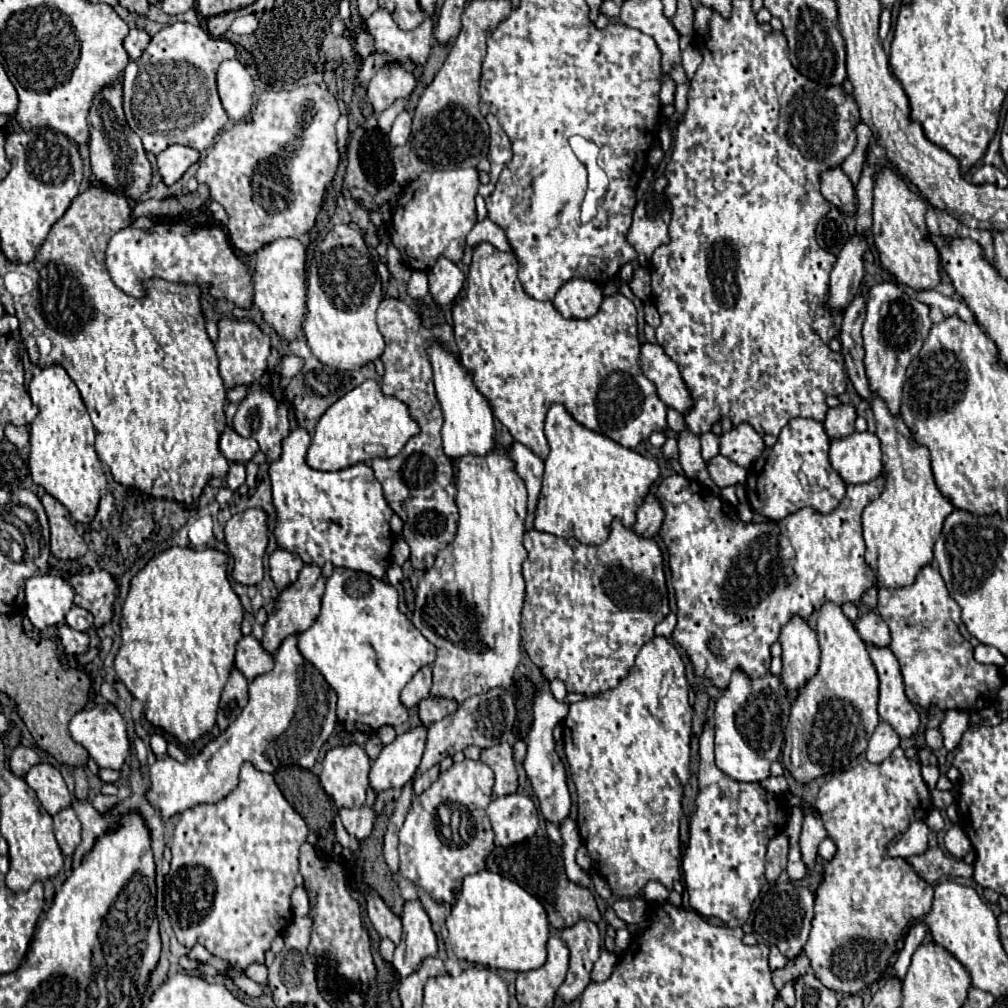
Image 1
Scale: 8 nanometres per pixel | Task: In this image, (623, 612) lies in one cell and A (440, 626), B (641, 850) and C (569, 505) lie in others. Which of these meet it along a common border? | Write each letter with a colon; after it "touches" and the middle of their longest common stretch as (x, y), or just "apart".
A: touches (524, 589)
B: touches (628, 671)
C: touches (583, 542)

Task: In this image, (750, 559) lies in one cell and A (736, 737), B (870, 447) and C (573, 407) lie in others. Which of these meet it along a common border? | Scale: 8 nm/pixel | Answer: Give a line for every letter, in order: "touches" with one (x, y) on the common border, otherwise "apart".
A: touches (744, 674)
B: touches (864, 482)
C: apart

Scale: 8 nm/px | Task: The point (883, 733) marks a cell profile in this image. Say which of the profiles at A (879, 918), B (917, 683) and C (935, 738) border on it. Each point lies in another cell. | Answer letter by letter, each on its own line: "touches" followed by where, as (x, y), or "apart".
A: touches (882, 761)
B: apart
C: apart

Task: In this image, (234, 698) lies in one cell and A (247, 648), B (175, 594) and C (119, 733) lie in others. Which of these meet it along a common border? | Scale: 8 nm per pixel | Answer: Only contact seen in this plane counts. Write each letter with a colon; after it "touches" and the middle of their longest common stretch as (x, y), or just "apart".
A: touches (242, 673)
B: touches (220, 697)
C: apart

